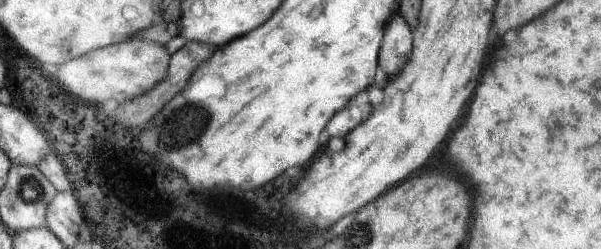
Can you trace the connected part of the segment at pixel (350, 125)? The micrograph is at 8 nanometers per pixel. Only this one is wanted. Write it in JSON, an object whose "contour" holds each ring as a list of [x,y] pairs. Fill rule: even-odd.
{"contour":[[[357,93],[340,112],[334,115],[329,121],[326,133],[331,137],[343,137],[348,135],[354,127],[358,127],[362,121],[366,121],[371,116],[370,111],[373,111],[372,104],[368,100],[366,93]]]}

